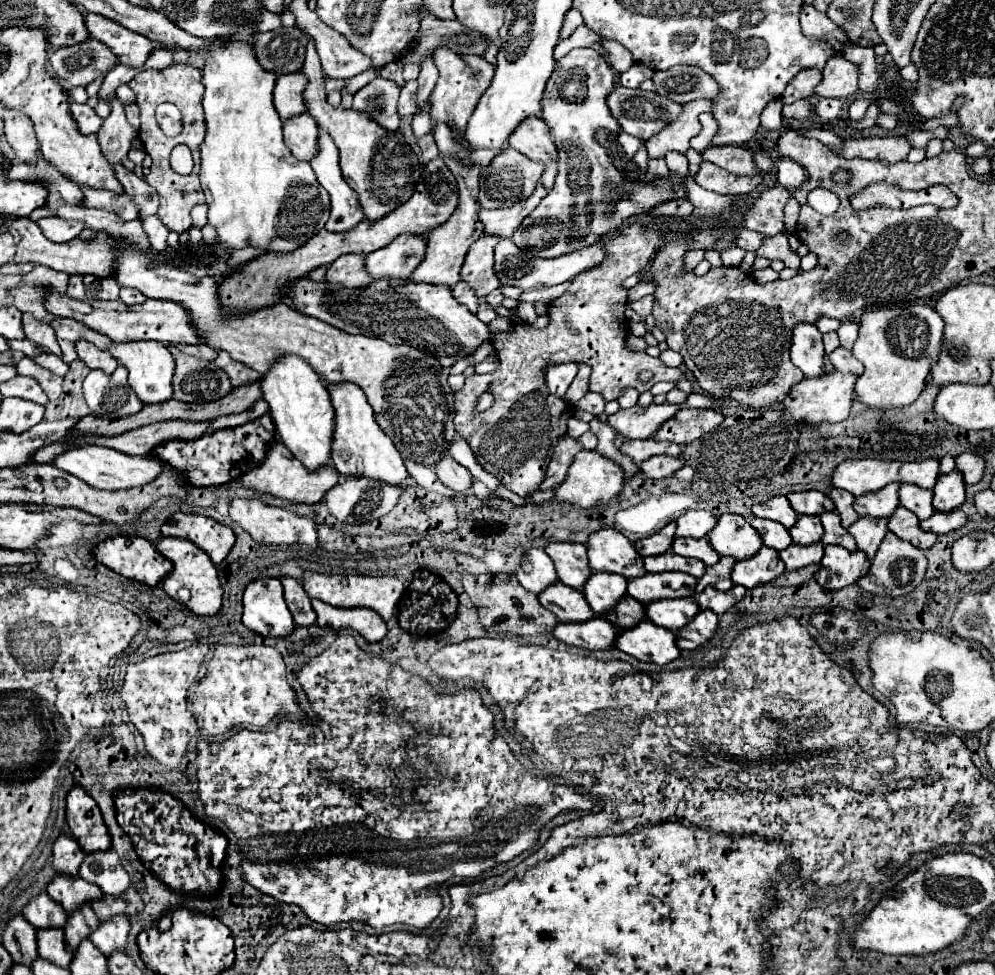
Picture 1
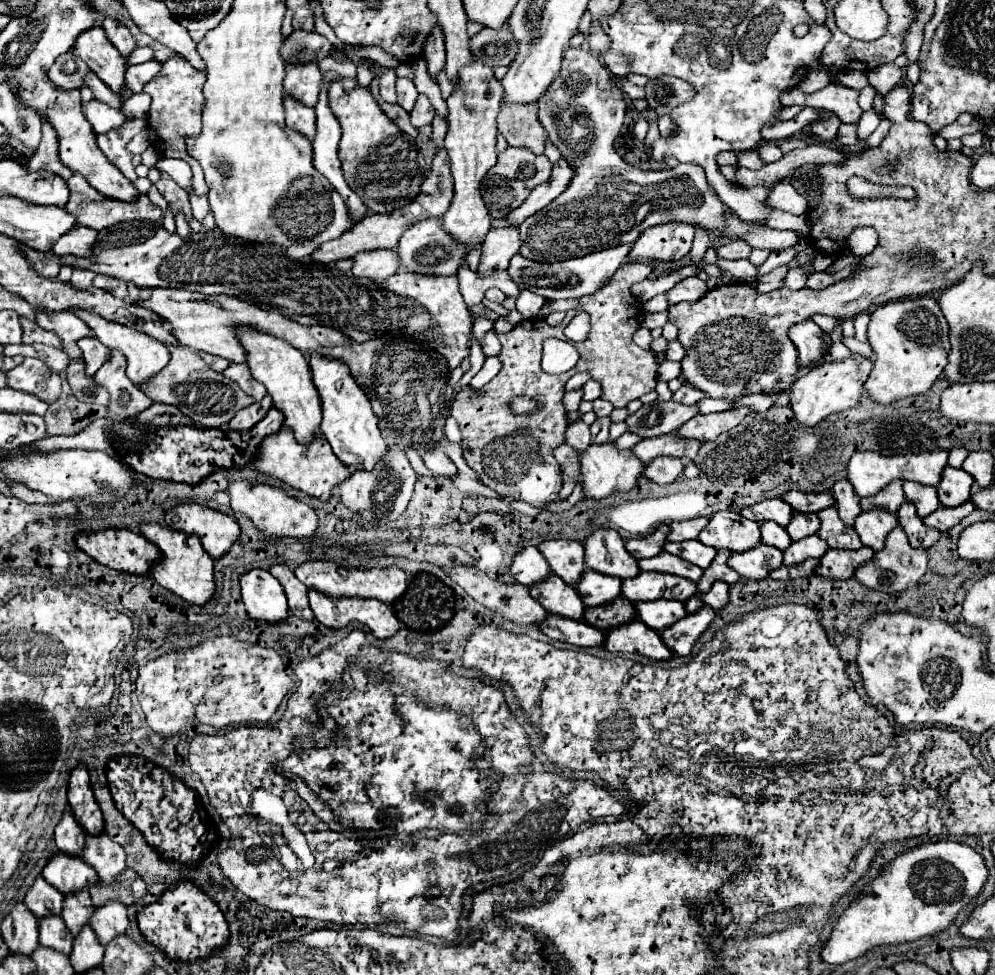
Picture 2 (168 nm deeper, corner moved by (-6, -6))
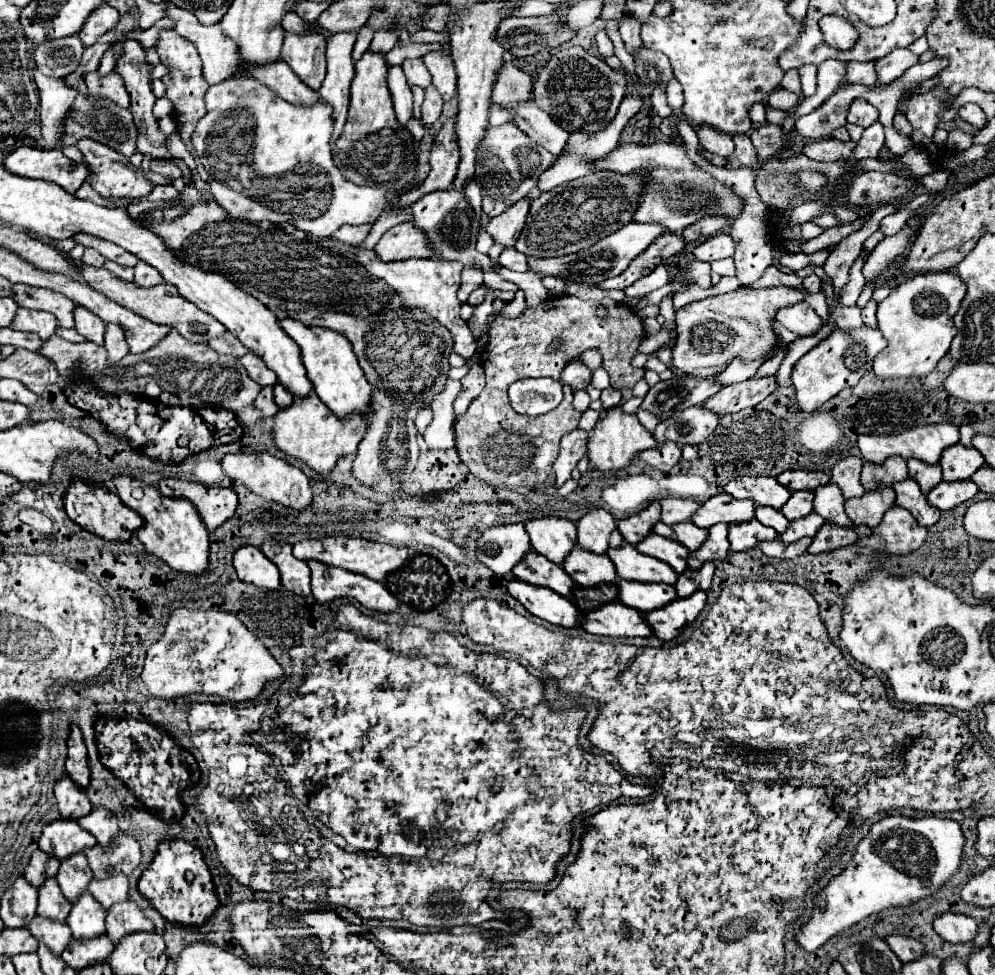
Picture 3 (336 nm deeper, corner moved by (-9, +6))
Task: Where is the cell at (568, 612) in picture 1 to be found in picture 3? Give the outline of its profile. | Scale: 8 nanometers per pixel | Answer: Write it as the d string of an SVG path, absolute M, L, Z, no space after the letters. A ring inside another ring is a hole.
M528 551L526 557L514 567L512 575L530 585L548 587L562 597L572 597L574 581L570 579L570 575L566 575L566 571L562 571L560 565L550 563L546 557L538 555L536 551Z

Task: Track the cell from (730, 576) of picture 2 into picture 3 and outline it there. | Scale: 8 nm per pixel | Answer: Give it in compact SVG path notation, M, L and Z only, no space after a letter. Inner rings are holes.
M716 523L714 527L708 529L708 537L702 543L702 547L698 547L698 551L690 553L688 567L696 569L696 567L702 567L702 563L706 563L706 561L712 561L714 565L722 565L722 561L726 559L728 549L730 549L728 525L726 523Z

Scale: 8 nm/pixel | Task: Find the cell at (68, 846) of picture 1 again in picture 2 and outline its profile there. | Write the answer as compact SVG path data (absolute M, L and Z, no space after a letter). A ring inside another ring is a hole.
M65 811L63 819L55 827L55 843L57 843L57 849L61 853L65 853L65 855L81 857L85 839L87 839L87 833L81 829L81 825L75 821L75 817L69 811Z

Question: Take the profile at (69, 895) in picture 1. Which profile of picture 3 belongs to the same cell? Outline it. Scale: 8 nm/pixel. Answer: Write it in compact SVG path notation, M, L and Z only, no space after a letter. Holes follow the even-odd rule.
M56 819L42 829L38 847L58 859L66 859L86 847L94 847L96 839L72 819Z

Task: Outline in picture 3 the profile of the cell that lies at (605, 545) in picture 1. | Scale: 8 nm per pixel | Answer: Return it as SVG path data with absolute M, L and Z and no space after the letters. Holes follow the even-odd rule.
M592 509L578 523L578 547L592 553L606 553L610 547L620 547L624 543L616 519L604 509Z

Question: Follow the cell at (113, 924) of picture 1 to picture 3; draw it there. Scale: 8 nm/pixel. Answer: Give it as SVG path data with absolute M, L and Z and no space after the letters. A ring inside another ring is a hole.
M114 875L110 879L92 879L88 891L94 899L104 907L110 909L114 903L122 903L128 897L128 877Z

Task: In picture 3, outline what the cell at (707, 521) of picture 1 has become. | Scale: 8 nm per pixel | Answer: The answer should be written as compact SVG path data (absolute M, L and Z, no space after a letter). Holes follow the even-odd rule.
M664 497L660 505L662 505L660 521L666 525L690 521L692 513L698 509L698 503L694 499L678 499L678 497Z

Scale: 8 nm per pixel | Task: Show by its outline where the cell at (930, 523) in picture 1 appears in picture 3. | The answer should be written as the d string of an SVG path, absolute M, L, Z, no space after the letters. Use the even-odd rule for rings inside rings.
M966 479L966 481L942 481L938 487L934 487L928 493L928 503L940 511L954 509L962 501L972 499L978 493L978 487Z

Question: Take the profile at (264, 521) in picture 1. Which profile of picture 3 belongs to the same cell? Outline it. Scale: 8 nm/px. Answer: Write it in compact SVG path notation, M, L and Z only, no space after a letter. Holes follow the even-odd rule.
M242 451L242 453L224 455L220 465L228 477L242 481L252 493L256 493L264 499L282 503L284 507L290 507L296 511L302 511L302 509L310 507L310 503L312 503L312 491L310 491L310 483L308 483L308 477L304 475L304 471L290 465L288 461L284 461L280 457L274 457L270 453L244 453Z

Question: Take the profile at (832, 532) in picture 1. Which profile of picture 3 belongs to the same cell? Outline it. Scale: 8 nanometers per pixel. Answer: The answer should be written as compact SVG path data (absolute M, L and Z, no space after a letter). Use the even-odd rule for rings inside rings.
M826 483L814 491L814 511L840 527L852 525L844 513L844 495L836 483Z

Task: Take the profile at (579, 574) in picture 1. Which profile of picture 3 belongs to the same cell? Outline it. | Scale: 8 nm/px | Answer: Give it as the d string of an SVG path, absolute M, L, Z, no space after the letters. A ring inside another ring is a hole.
M540 517L524 523L532 549L552 563L562 563L576 545L576 525L562 517Z

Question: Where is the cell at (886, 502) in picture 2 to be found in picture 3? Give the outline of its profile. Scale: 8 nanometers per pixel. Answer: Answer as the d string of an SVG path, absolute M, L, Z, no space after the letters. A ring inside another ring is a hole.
M892 457L886 463L864 463L860 473L860 481L866 491L878 489L880 485L892 487L894 483L906 477L908 477L906 459L898 459L898 457Z

